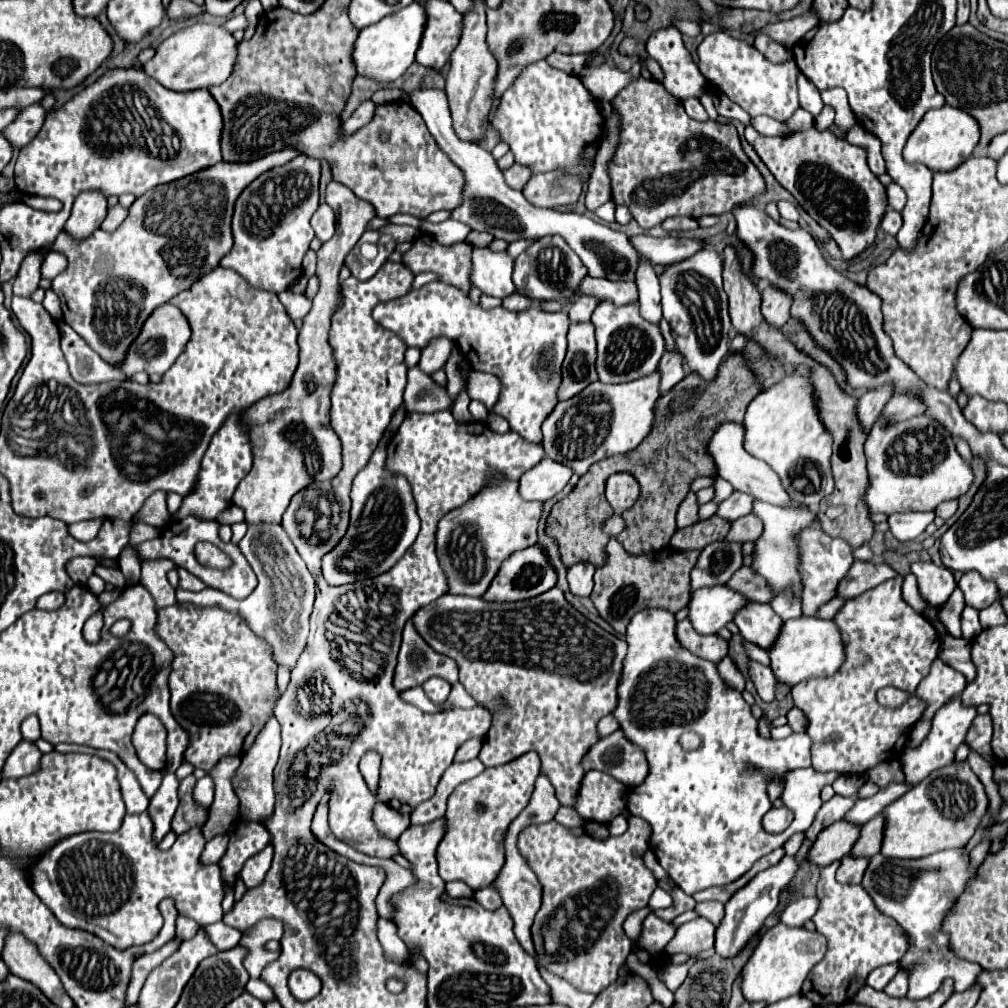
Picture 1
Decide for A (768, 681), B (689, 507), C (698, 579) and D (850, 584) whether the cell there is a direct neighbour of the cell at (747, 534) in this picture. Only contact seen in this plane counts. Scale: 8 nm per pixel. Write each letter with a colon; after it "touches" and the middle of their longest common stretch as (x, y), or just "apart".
A: apart
B: apart
C: touches (732, 541)
D: apart

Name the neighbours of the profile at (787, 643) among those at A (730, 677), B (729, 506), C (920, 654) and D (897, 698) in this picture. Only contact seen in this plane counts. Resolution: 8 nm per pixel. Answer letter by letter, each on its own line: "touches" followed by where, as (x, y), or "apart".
A: apart
B: apart
C: touches (841, 664)
D: apart

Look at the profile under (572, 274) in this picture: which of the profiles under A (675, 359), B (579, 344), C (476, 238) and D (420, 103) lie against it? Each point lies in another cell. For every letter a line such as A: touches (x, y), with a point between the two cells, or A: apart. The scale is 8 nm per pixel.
A: apart
B: apart
C: apart
D: touches (569, 247)

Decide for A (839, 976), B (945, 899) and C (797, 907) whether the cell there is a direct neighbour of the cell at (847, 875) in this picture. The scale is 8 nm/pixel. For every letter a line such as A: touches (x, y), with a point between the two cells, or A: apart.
A: touches (840, 881)
B: touches (864, 871)
C: apart

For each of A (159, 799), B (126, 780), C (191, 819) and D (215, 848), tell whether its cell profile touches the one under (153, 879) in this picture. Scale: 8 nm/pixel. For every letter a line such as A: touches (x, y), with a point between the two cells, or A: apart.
A: touches (153, 827)
B: touches (136, 813)
C: touches (188, 829)
D: touches (201, 854)

